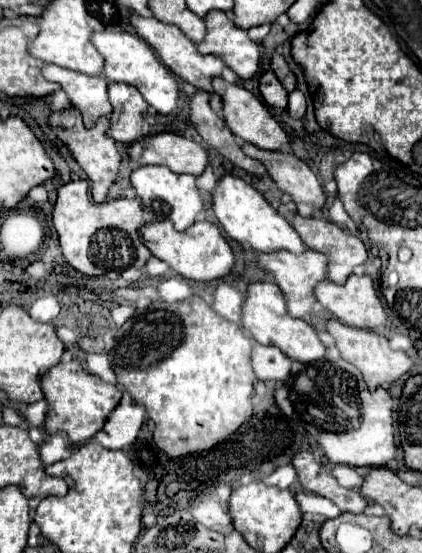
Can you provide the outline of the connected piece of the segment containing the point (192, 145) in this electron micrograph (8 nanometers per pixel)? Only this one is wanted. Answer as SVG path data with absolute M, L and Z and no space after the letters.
M161 132L131 144L129 158L139 166L167 166L175 174L199 176L209 164L205 148L175 132Z

